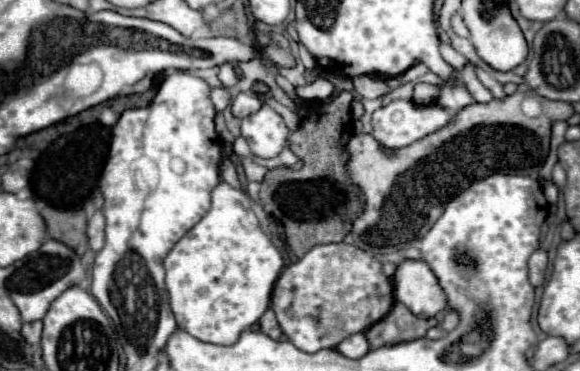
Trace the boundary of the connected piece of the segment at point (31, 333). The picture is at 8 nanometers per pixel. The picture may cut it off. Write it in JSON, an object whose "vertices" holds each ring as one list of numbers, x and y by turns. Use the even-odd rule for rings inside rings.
{"vertices":[[36,321,36,323,26,323,22,327,22,335,24,339,30,343,30,345,40,345,40,335,42,335,42,321]]}

